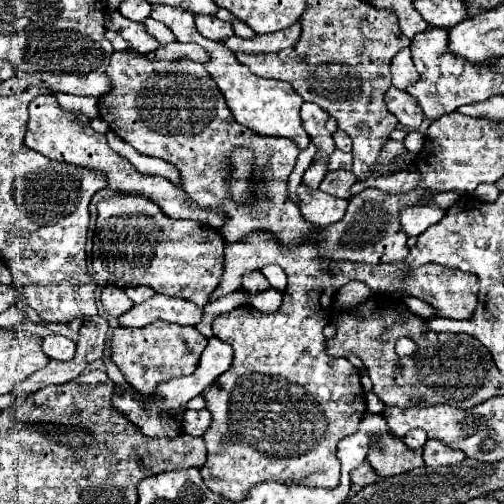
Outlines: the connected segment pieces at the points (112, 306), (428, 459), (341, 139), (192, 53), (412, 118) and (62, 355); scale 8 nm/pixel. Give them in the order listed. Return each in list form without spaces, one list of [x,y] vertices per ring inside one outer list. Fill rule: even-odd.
[[[106,286],[106,288],[102,290],[100,300],[102,300],[104,310],[106,310],[110,316],[120,316],[120,314],[128,312],[128,310],[134,306],[134,302],[132,302],[132,300],[124,294],[124,290],[118,288],[118,286]]]
[[[428,440],[424,444],[424,462],[426,466],[452,466],[462,462],[466,456],[458,450],[452,450],[450,446],[444,446],[444,442]]]
[[[336,130],[334,132],[334,142],[336,142],[336,146],[342,150],[342,152],[352,152],[352,140],[350,140],[350,136],[344,132],[344,130]]]
[[[170,42],[154,52],[146,54],[148,60],[192,60],[192,62],[206,62],[208,52],[196,44],[180,44],[180,42]]]
[[[392,86],[392,88],[386,92],[384,100],[386,100],[386,108],[398,118],[400,124],[404,124],[404,126],[408,126],[408,128],[412,128],[412,130],[422,124],[424,114],[422,114],[418,102],[416,102],[408,92],[398,90],[398,88]]]
[[[50,334],[50,336],[42,338],[42,350],[52,360],[70,360],[74,356],[76,344],[66,336]]]

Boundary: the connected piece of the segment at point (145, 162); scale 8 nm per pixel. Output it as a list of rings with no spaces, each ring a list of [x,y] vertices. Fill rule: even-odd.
[[[108,132],[106,138],[108,138],[108,146],[114,152],[118,152],[124,160],[128,160],[140,174],[146,174],[146,176],[162,176],[162,178],[168,178],[172,184],[182,186],[180,170],[174,164],[170,164],[170,162],[162,160],[162,158],[152,158],[152,156],[140,154],[138,150],[134,150],[128,142],[124,142],[114,132]]]

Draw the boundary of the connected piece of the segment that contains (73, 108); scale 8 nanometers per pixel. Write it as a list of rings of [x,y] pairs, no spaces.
[[[54,94],[54,98],[64,112],[70,112],[74,116],[86,116],[88,120],[98,118],[96,98],[84,98],[84,96],[72,96],[72,94]]]

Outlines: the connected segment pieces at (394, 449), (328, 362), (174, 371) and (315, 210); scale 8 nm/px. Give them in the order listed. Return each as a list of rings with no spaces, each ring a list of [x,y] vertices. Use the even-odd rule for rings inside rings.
[[[384,434],[378,440],[380,448],[370,450],[368,462],[378,476],[396,476],[408,470],[414,470],[422,464],[420,450],[408,450],[400,438],[392,438],[392,434]]]
[[[256,232],[250,238],[244,238],[236,244],[226,244],[224,248],[224,272],[220,286],[212,292],[210,302],[218,300],[222,294],[230,294],[242,286],[242,276],[247,271],[260,270],[268,264],[278,264],[288,276],[288,286],[284,292],[282,306],[272,314],[260,314],[252,306],[242,306],[232,312],[220,314],[214,320],[214,336],[222,342],[228,342],[234,350],[232,366],[218,376],[204,392],[206,408],[212,414],[212,424],[204,432],[204,442],[208,450],[206,464],[200,468],[204,484],[230,502],[240,502],[248,492],[264,482],[272,480],[278,484],[300,484],[300,486],[318,486],[318,488],[336,488],[340,480],[340,460],[336,458],[336,444],[352,436],[358,430],[360,420],[366,414],[366,398],[360,384],[358,370],[344,357],[335,358],[324,354],[324,326],[330,320],[332,298],[340,286],[350,280],[366,282],[374,292],[396,292],[400,296],[416,296],[440,310],[444,318],[466,320],[472,318],[478,302],[478,278],[474,274],[446,268],[438,264],[424,264],[412,268],[406,282],[400,282],[402,272],[394,266],[356,266],[352,262],[332,264],[330,272],[320,270],[320,256],[314,254],[314,244],[306,242],[294,252],[282,252],[272,234]]]
[[[156,320],[144,328],[118,326],[112,334],[112,362],[120,368],[126,382],[140,394],[154,394],[162,382],[192,374],[198,366],[206,338],[194,326],[178,326]]]
[[[300,186],[298,188],[298,196],[300,196],[300,212],[306,220],[314,222],[316,226],[328,226],[332,222],[342,220],[342,216],[346,214],[348,208],[348,200],[330,196],[326,192],[310,192],[308,188]]]

